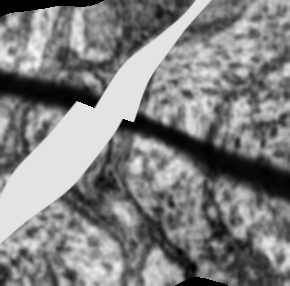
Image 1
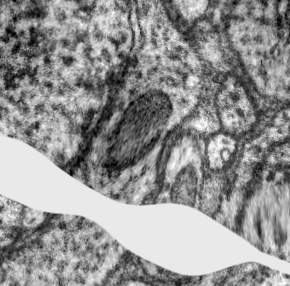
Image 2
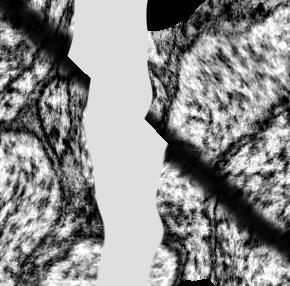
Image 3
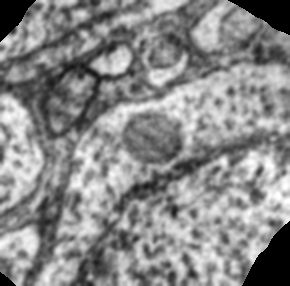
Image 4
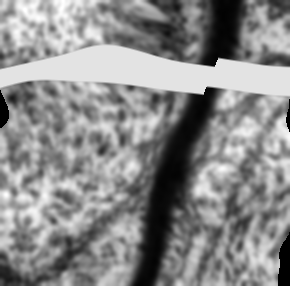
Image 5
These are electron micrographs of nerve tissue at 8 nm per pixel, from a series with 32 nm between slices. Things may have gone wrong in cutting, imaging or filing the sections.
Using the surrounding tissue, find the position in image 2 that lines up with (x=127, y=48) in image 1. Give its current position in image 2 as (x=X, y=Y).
(x=102, y=284)

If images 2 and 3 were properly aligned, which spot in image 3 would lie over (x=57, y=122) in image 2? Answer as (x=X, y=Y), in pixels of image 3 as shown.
(x=253, y=176)

